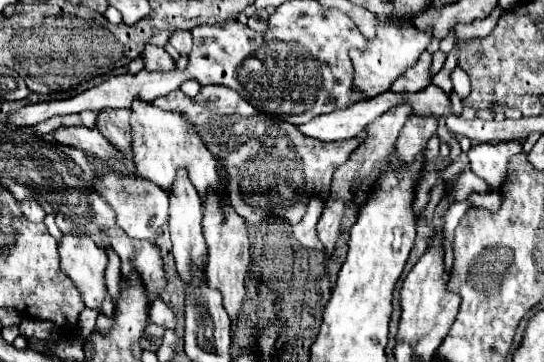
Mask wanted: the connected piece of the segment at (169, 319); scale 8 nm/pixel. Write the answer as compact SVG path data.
M157 298L149 310L149 320L163 326L163 328L175 328L177 324L177 316L175 310L171 306L167 306L161 298Z

